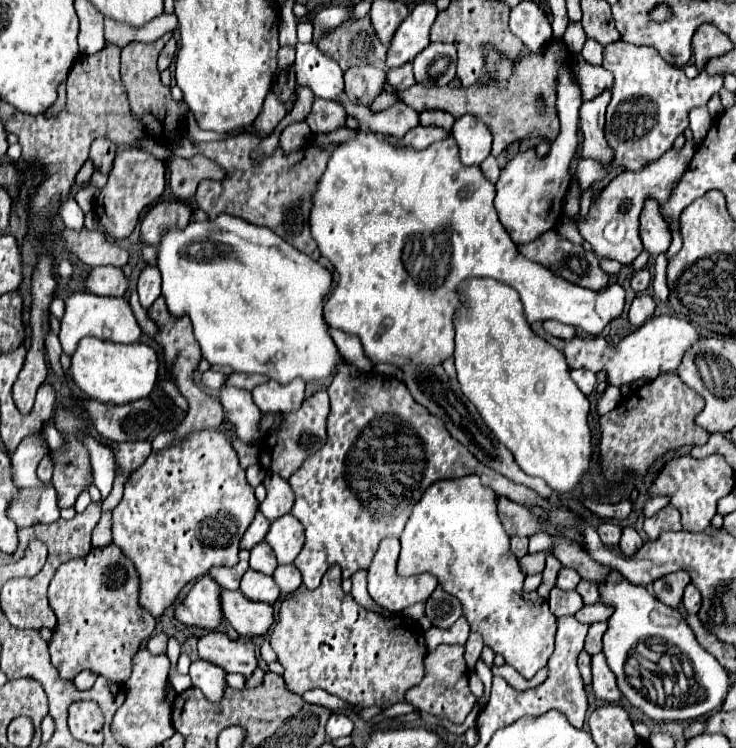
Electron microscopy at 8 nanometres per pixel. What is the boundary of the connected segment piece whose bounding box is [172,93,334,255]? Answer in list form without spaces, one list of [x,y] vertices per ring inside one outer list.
[[[270,93],[266,97],[264,109],[260,111],[258,119],[254,121],[254,127],[256,127],[254,135],[240,133],[226,141],[212,141],[212,143],[190,143],[186,137],[182,137],[172,143],[174,155],[184,157],[184,159],[190,159],[194,155],[204,155],[204,157],[216,161],[220,167],[224,167],[230,173],[228,179],[224,179],[224,181],[202,181],[198,185],[196,205],[200,209],[204,209],[210,215],[210,219],[214,219],[222,213],[240,217],[244,221],[250,221],[252,225],[262,225],[262,227],[272,229],[278,237],[286,239],[298,251],[312,255],[316,251],[316,243],[310,237],[310,225],[308,225],[312,193],[316,189],[318,179],[324,173],[324,167],[326,167],[334,147],[318,149],[316,145],[308,143],[296,155],[294,153],[284,155],[278,147],[272,157],[262,159],[262,165],[254,167],[250,163],[250,151],[260,143],[260,139],[264,139],[268,133],[274,131],[276,123],[282,121],[282,113],[284,113],[284,107],[280,103],[276,103],[276,95]]]

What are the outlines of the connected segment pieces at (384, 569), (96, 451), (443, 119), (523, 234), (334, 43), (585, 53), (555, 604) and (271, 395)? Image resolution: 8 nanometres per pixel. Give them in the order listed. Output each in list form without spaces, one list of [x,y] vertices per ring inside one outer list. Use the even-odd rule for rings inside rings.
[[[386,537],[386,539],[382,539],[382,543],[380,543],[380,547],[378,547],[378,551],[376,551],[370,567],[368,567],[368,591],[370,591],[372,599],[380,607],[384,607],[386,611],[390,611],[390,613],[398,613],[398,611],[402,611],[402,609],[406,609],[406,607],[410,607],[410,605],[414,605],[418,601],[426,601],[428,595],[438,585],[436,577],[430,575],[430,573],[422,573],[422,575],[408,577],[408,579],[400,577],[396,573],[398,553],[400,553],[400,541],[396,537]]]
[[[86,437],[84,439],[90,457],[92,457],[92,473],[94,473],[94,485],[100,489],[102,499],[108,497],[108,493],[112,491],[112,481],[114,481],[114,453],[110,447],[100,445],[96,439]]]
[[[432,109],[432,111],[422,111],[420,113],[420,123],[422,125],[436,125],[436,127],[444,127],[446,131],[450,131],[452,121],[454,119],[446,111],[440,111],[440,109]]]
[[[564,67],[560,73],[562,83],[558,83],[558,117],[560,117],[560,135],[550,145],[550,153],[544,159],[538,159],[534,149],[528,149],[526,153],[518,153],[506,169],[502,169],[500,179],[496,183],[496,211],[500,217],[500,223],[508,231],[514,243],[530,243],[538,239],[548,229],[556,227],[558,213],[562,207],[562,199],[570,185],[570,161],[576,153],[576,131],[578,131],[578,109],[582,105],[582,93],[578,87],[578,81],[574,73]]]
[[[368,17],[346,21],[340,27],[332,29],[318,41],[318,49],[328,53],[336,63],[340,63],[342,71],[352,65],[378,65],[386,69],[386,47],[376,37],[372,23]]]
[[[588,39],[586,43],[584,43],[584,49],[582,49],[582,57],[584,57],[584,61],[586,63],[590,63],[590,65],[600,65],[602,63],[602,51],[604,51],[604,47],[596,41],[596,43],[592,43],[592,39]]]
[[[554,587],[550,591],[550,597],[548,597],[548,603],[550,603],[550,611],[556,615],[556,617],[564,617],[564,615],[574,615],[578,609],[582,609],[582,597],[576,593],[576,591],[562,591],[558,587]]]
[[[294,379],[294,383],[280,385],[276,381],[268,381],[264,385],[254,387],[252,399],[258,405],[262,413],[274,413],[274,411],[296,411],[304,401],[304,383],[302,379]]]

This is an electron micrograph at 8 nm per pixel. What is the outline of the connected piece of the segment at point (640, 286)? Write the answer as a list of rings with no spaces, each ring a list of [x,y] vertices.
[[[640,269],[640,271],[636,271],[634,275],[632,275],[632,279],[630,279],[630,289],[634,291],[634,293],[644,293],[646,291],[646,287],[650,285],[650,271],[648,269]]]

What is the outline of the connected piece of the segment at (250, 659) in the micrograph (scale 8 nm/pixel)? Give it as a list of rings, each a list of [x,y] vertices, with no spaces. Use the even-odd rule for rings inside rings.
[[[208,631],[198,639],[198,655],[222,667],[226,673],[240,673],[250,677],[258,667],[256,649],[252,641],[230,641],[222,631]]]

